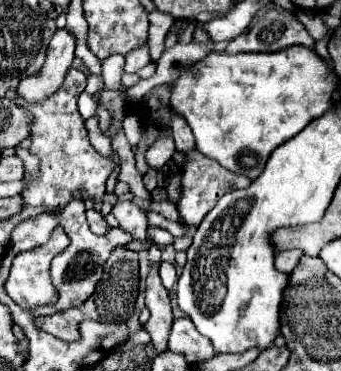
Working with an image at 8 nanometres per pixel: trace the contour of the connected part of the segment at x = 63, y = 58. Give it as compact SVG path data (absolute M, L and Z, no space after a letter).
M57 29L49 43L43 71L38 75L23 78L19 83L19 95L23 95L23 99L27 99L29 103L43 101L63 83L63 77L69 71L73 59L75 35L67 29Z

